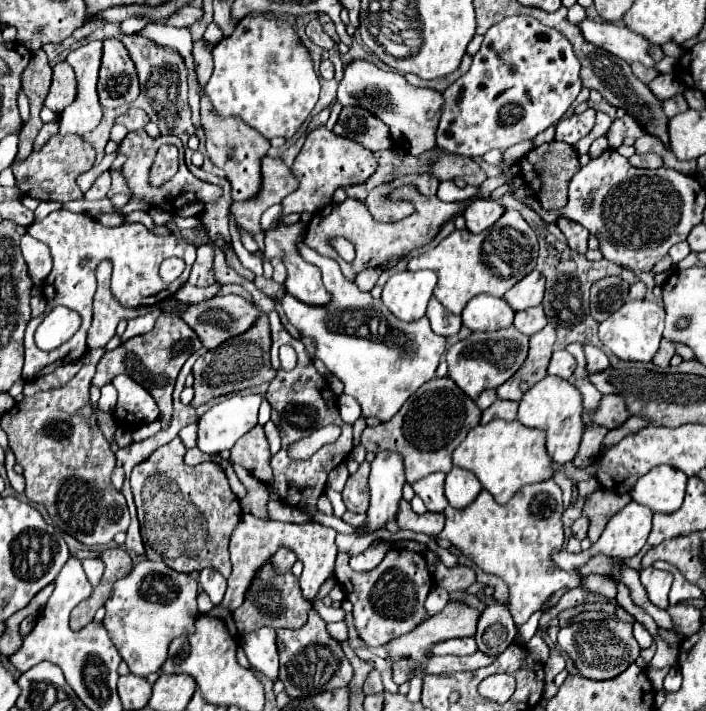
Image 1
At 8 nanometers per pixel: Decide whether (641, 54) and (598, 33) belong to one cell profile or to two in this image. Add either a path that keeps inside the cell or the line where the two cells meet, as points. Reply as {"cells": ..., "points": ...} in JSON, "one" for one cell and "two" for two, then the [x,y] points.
{"cells":"one","points":[[619,44]]}

